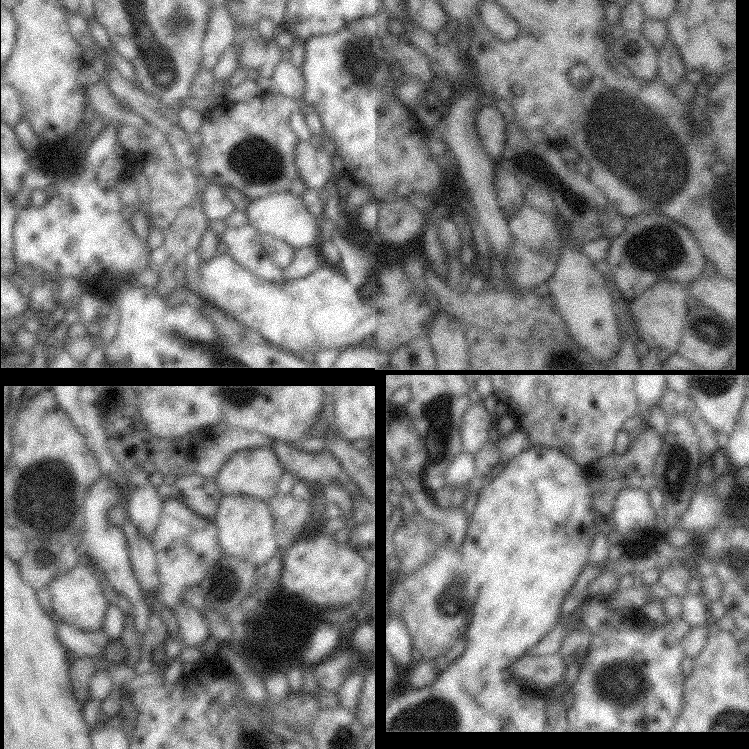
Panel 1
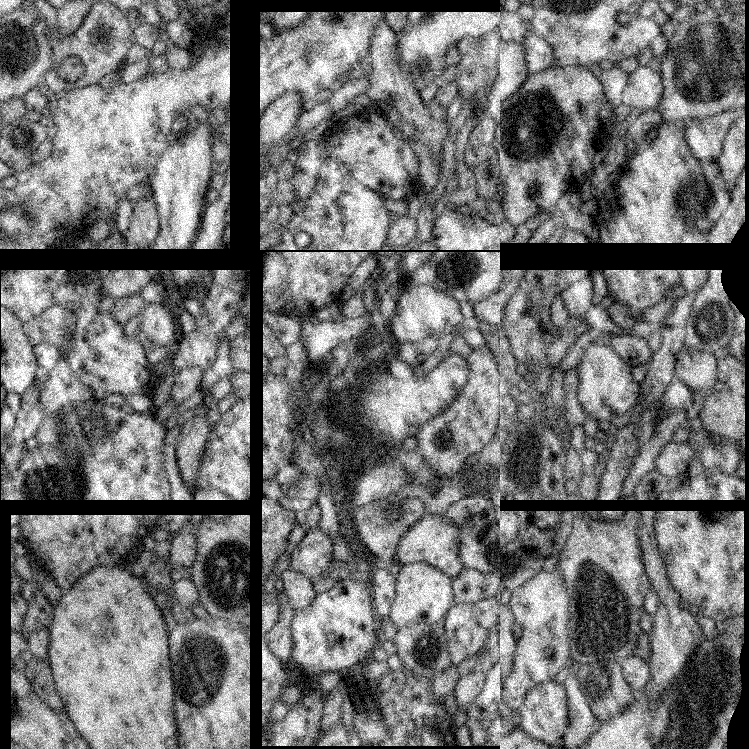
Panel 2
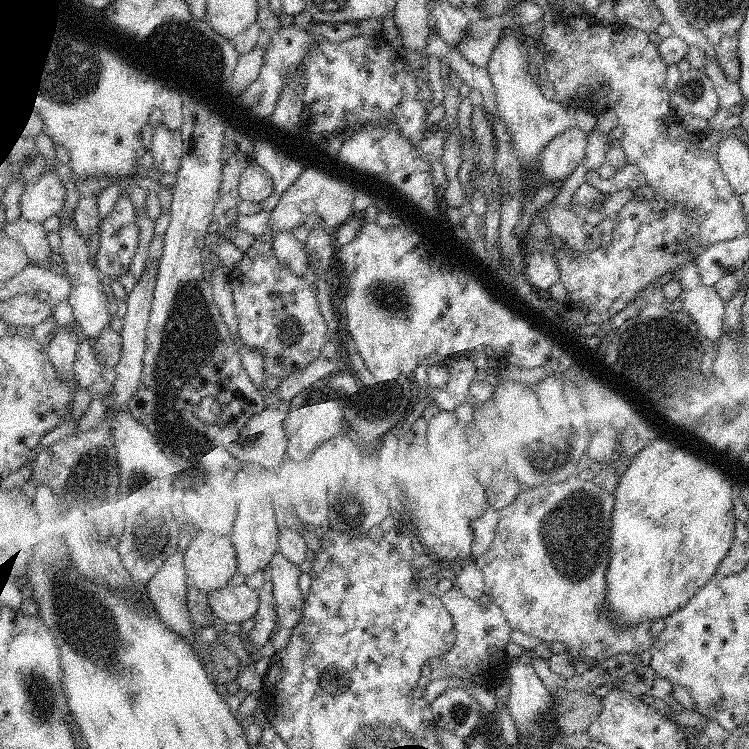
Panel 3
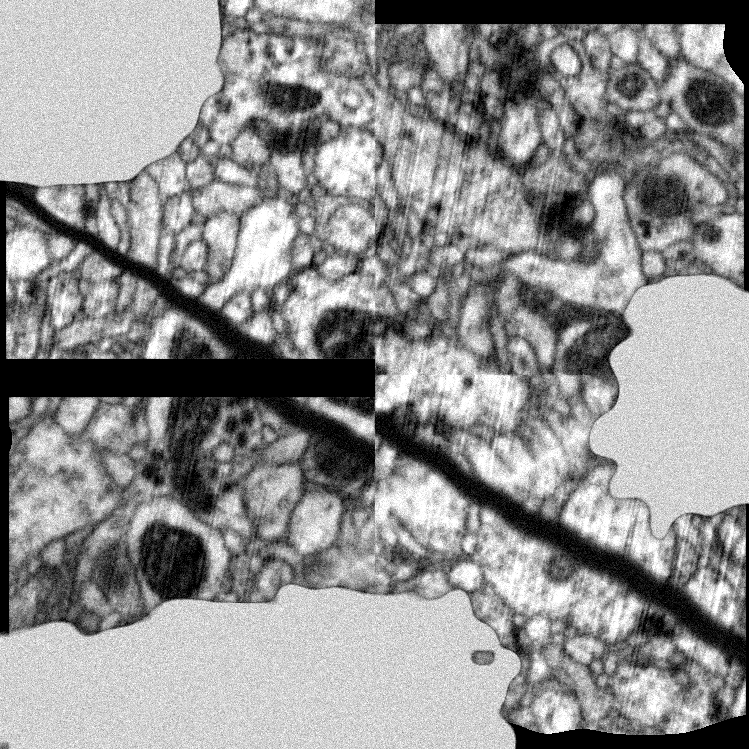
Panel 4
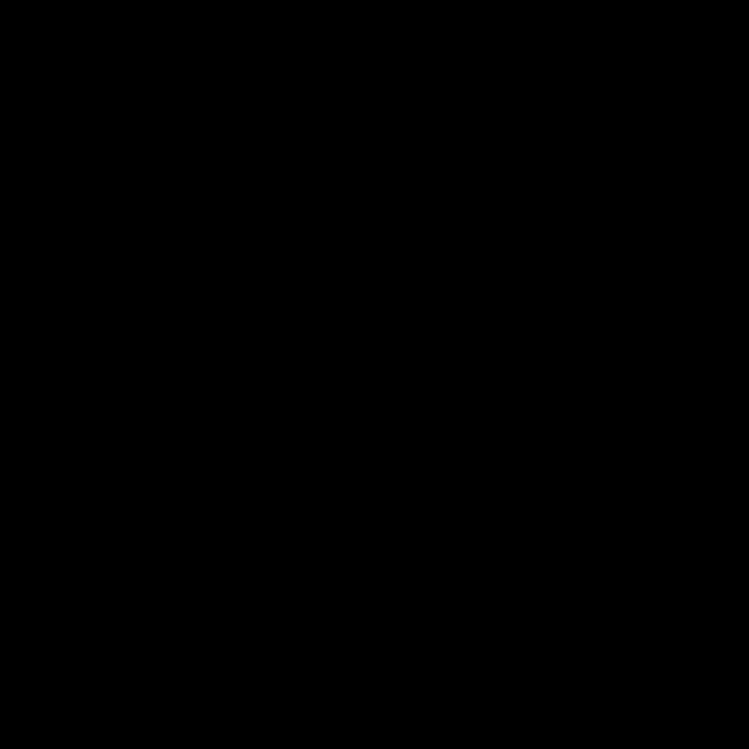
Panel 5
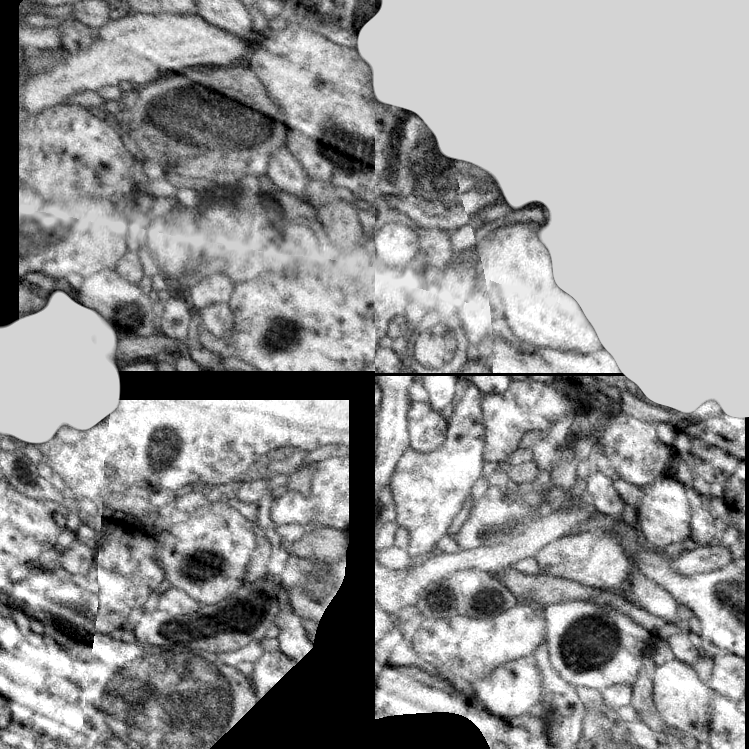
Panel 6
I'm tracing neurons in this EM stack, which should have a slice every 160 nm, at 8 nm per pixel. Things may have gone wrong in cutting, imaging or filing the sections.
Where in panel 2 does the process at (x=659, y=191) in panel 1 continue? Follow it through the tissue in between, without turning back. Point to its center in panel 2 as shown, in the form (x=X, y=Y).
(x=104, y=141)

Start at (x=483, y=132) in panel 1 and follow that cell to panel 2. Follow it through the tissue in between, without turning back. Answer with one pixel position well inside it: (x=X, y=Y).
(x=145, y=223)

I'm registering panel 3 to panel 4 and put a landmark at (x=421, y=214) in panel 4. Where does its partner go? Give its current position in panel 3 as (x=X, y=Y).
(x=455, y=202)

